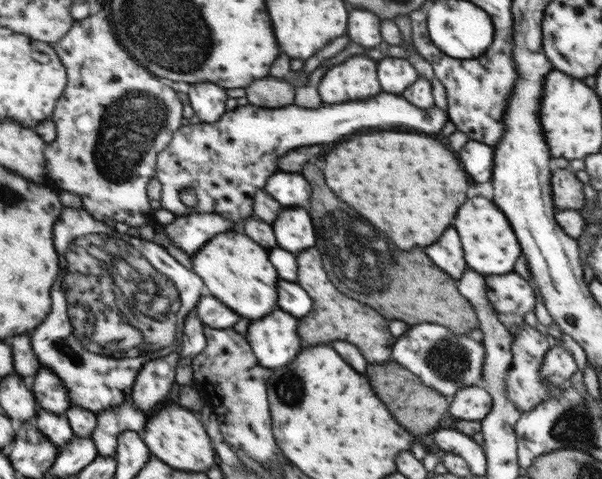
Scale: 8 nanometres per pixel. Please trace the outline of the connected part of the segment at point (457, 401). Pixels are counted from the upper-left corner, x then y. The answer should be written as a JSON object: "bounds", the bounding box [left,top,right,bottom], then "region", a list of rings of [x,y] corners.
{"bounds":[450,386,492,421],"region":[[[466,386],[452,398],[450,411],[460,420],[481,421],[492,406],[492,396],[484,387]]]}

